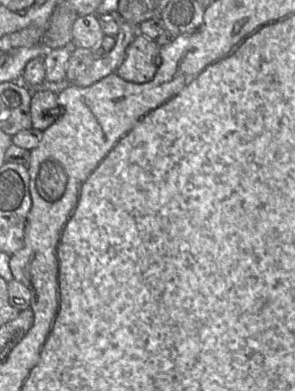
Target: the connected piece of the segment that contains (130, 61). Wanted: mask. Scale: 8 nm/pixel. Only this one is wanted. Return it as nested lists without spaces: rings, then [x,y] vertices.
[[[138,33],[128,46],[116,73],[129,82],[147,83],[154,78],[159,65],[159,46]]]

